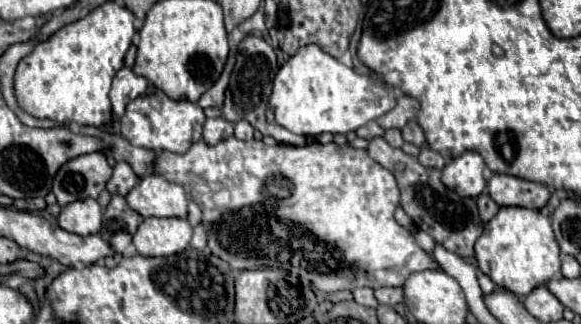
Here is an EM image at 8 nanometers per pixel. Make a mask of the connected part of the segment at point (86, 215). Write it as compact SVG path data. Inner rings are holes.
M85 198L85 200L71 202L71 204L67 204L61 210L59 226L63 230L67 230L67 232L89 236L89 234L97 234L99 232L101 216L103 216L103 210L97 204L97 200Z

